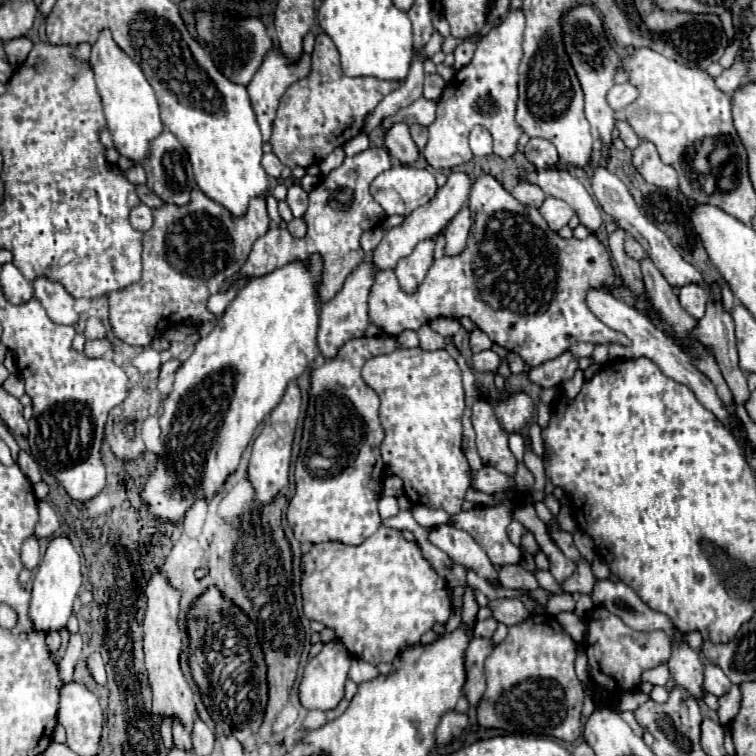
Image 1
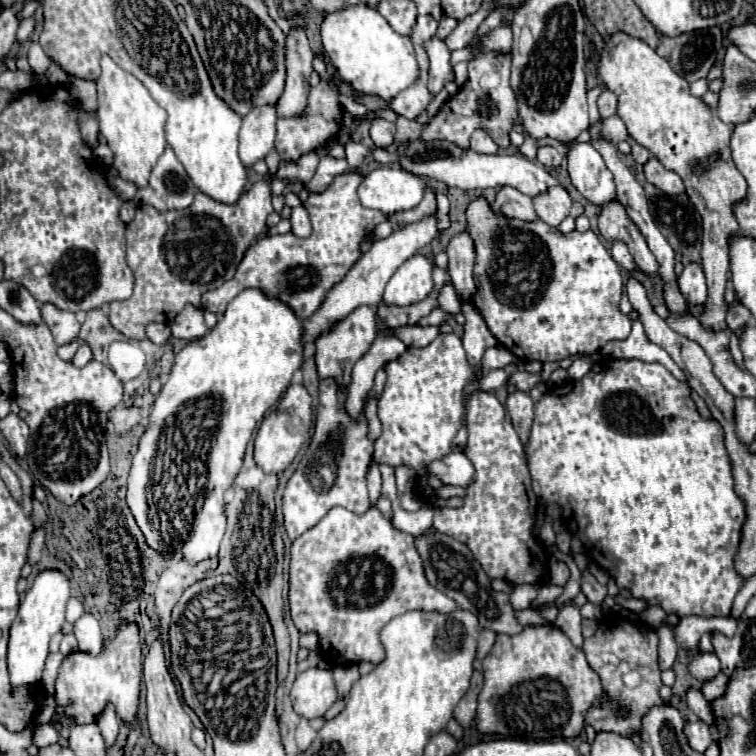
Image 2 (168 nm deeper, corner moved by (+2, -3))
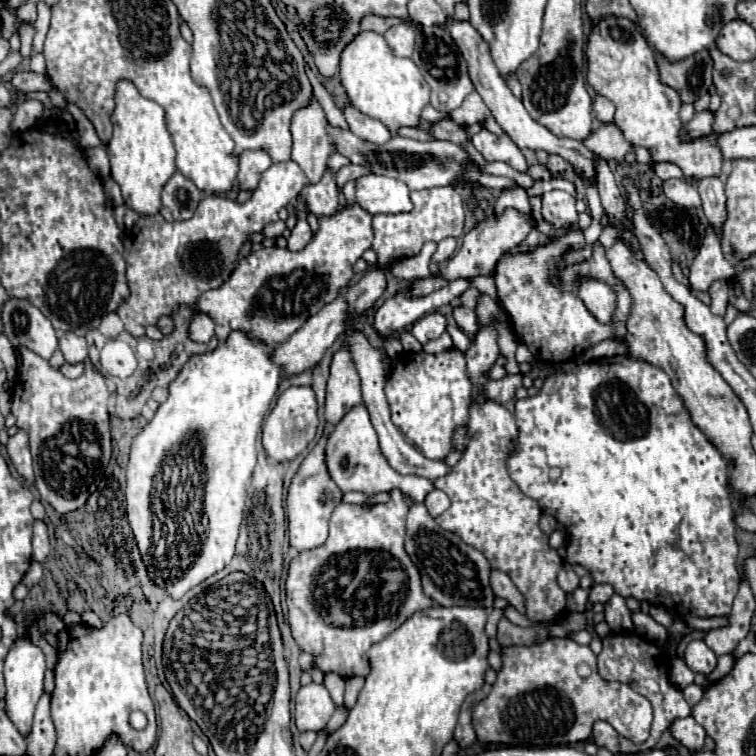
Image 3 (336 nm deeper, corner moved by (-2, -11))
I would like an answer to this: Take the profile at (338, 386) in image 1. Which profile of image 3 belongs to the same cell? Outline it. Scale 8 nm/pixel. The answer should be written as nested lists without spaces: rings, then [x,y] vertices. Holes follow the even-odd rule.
[[[326,435],[318,441],[318,445],[308,453],[308,457],[302,461],[298,467],[290,487],[288,487],[288,497],[286,497],[286,517],[288,517],[288,537],[290,537],[290,547],[296,551],[306,551],[320,547],[326,537],[328,537],[328,519],[334,511],[334,507],[342,499],[342,491],[336,487],[332,481],[326,463],[324,463],[324,445],[326,445]]]

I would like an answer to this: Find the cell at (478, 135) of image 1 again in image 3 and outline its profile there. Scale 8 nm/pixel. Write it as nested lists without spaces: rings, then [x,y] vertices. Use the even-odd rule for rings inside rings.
[[[480,129],[478,133],[472,135],[472,143],[484,155],[484,159],[506,161],[520,173],[528,171],[528,165],[526,165],[522,151],[516,147],[516,143],[506,133],[494,135],[488,129]]]

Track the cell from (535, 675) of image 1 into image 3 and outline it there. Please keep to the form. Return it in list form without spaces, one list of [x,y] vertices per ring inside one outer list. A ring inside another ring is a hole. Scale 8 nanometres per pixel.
[[[548,639],[546,643],[542,645],[532,645],[532,647],[512,647],[512,649],[504,649],[504,667],[502,671],[498,673],[496,677],[496,683],[492,685],[492,691],[490,695],[480,701],[476,707],[474,707],[474,713],[472,713],[472,725],[474,725],[474,731],[478,735],[478,741],[482,743],[500,743],[500,745],[514,745],[514,747],[556,747],[556,745],[570,745],[570,743],[578,743],[578,741],[588,741],[590,735],[592,735],[592,725],[602,719],[602,721],[608,721],[622,737],[630,739],[632,743],[644,743],[648,739],[648,733],[650,733],[650,723],[652,723],[652,705],[646,697],[642,697],[638,691],[634,691],[628,683],[610,683],[610,681],[604,681],[600,675],[598,675],[598,669],[596,669],[596,655],[592,653],[592,649],[588,645],[578,645],[576,641],[572,639]]]

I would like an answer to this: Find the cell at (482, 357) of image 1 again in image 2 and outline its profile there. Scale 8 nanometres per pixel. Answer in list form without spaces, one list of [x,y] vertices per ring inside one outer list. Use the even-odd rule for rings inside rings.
[[[440,333],[428,347],[406,349],[398,359],[388,361],[384,365],[386,385],[384,385],[384,391],[378,399],[378,419],[382,423],[382,435],[374,443],[376,463],[384,463],[384,465],[390,465],[390,467],[406,465],[406,467],[414,469],[416,479],[418,479],[416,481],[416,493],[424,495],[424,499],[428,503],[434,503],[438,499],[438,491],[444,483],[438,477],[434,477],[432,473],[428,473],[428,465],[436,459],[446,457],[452,451],[450,449],[452,439],[458,433],[458,429],[462,427],[462,389],[464,389],[464,385],[474,381],[474,379],[486,377],[494,369],[504,369],[512,359],[514,359],[514,355],[508,349],[492,347],[484,353],[480,367],[476,369],[474,365],[468,363],[462,341],[454,333],[450,333],[450,335]]]

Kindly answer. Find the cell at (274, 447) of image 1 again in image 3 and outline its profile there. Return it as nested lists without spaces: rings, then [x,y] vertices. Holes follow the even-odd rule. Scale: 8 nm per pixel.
[[[288,387],[284,393],[280,393],[274,409],[270,411],[266,423],[264,423],[264,435],[262,443],[268,453],[268,457],[276,463],[288,463],[296,455],[300,455],[308,443],[316,437],[319,419],[317,416],[318,404],[312,387]]]

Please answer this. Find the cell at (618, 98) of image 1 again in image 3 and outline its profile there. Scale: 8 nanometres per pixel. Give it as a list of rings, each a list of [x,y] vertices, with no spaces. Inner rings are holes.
[[[598,95],[598,97],[594,99],[594,103],[592,103],[592,109],[594,109],[596,119],[598,119],[600,123],[612,123],[612,117],[614,117],[614,105],[612,105],[610,99]]]

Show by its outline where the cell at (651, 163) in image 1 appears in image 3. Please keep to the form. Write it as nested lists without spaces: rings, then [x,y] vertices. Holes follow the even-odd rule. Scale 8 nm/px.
[[[670,179],[664,181],[664,193],[680,207],[700,207],[700,195],[694,185],[686,179]]]

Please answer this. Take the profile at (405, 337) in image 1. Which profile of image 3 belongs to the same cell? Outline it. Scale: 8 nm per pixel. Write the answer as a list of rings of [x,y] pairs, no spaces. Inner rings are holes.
[[[364,405],[348,411],[344,419],[336,427],[332,427],[326,441],[326,467],[342,493],[362,491],[366,495],[376,495],[398,487],[404,495],[410,495],[412,501],[424,501],[424,497],[434,489],[430,479],[418,475],[400,475],[388,465],[386,457],[380,451],[378,435],[370,423],[370,415]]]

